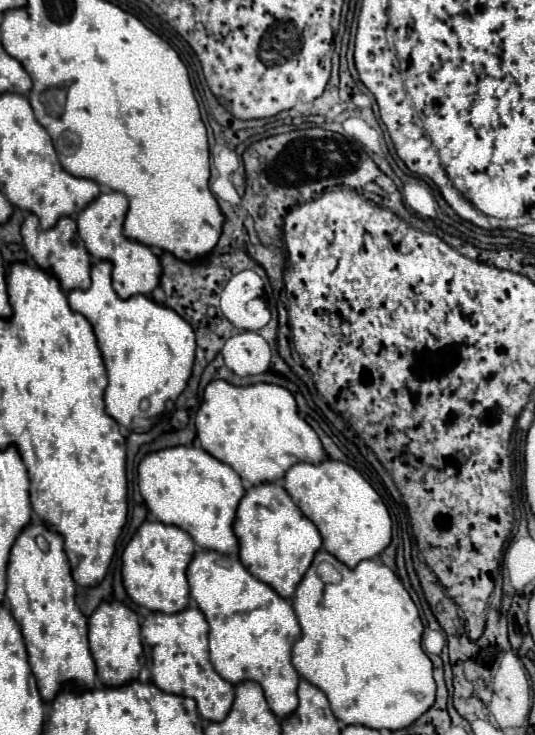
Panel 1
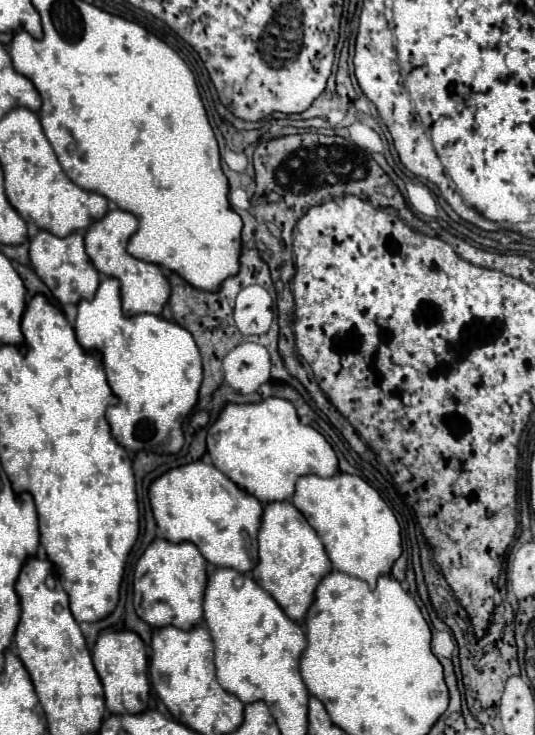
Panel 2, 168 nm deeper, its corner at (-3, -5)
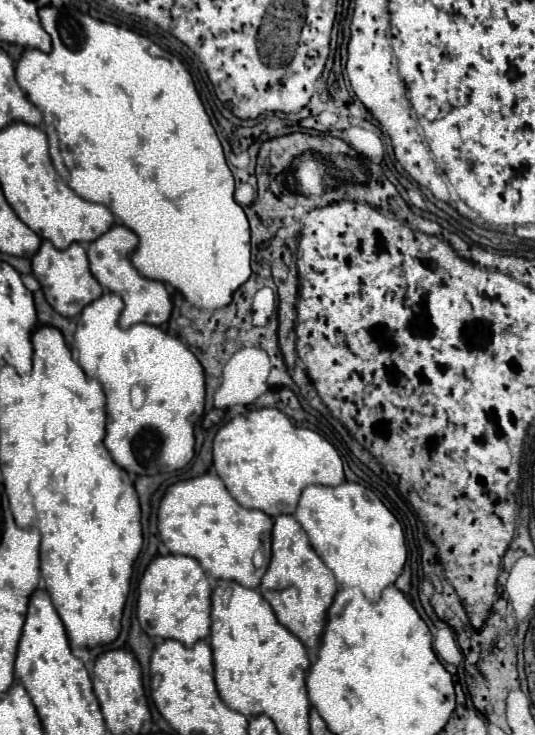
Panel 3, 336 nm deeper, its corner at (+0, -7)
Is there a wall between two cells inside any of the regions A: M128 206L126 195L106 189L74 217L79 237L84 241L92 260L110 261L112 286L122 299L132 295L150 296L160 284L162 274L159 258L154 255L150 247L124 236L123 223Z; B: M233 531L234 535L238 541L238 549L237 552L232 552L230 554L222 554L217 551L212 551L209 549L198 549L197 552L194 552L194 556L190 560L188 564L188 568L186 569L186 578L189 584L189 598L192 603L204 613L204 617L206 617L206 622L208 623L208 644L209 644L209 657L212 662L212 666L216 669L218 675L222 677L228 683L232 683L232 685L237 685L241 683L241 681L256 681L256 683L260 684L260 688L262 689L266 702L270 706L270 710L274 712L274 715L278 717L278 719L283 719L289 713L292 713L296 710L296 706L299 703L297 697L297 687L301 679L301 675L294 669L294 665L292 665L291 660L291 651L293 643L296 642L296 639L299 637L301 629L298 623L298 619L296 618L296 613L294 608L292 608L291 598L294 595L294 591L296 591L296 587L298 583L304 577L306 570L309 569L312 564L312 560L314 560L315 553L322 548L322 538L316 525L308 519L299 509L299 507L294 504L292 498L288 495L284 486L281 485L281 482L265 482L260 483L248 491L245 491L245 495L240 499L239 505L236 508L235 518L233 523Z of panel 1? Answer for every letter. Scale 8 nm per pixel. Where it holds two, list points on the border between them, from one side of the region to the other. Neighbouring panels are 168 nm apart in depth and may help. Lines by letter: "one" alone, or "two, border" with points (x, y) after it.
A: one
B: two, border (236, 552), (239, 561), (254, 576), (266, 582), (281, 596), (290, 600)

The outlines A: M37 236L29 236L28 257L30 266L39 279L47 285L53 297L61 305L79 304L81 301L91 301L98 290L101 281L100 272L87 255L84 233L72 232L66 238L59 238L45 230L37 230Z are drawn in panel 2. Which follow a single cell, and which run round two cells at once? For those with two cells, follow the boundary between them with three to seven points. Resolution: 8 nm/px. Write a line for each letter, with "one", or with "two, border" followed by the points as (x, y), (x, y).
A: one

